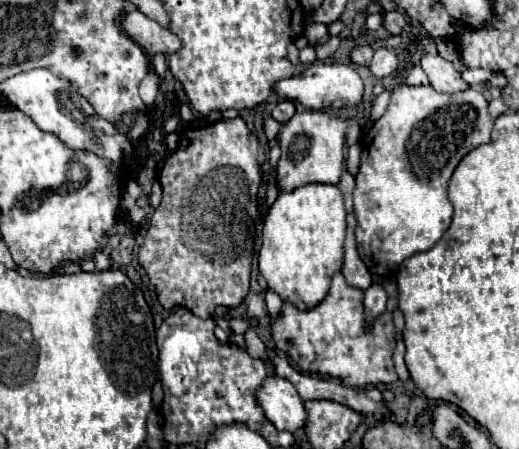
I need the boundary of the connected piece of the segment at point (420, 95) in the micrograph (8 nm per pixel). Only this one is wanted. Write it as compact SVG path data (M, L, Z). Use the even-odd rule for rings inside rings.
M431 85L395 87L385 115L373 123L361 141L361 167L357 173L357 187L353 191L357 253L371 273L389 277L397 273L405 259L415 253L429 251L429 247L441 239L453 217L453 207L447 199L447 183L453 169L469 151L491 141L491 129L493 119L487 111L487 101L479 91L467 89L457 95L445 95L435 91Z

